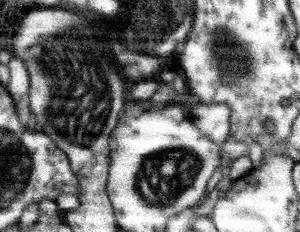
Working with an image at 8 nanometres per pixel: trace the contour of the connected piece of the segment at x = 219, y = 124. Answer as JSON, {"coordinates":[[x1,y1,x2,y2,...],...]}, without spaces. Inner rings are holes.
{"coordinates":[[200,101,197,105,193,105,191,114,193,114,195,126,199,127,213,142,217,144,230,141,231,110,227,108,225,102,209,104]]}

